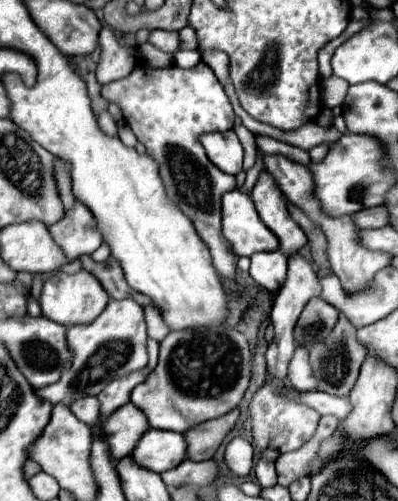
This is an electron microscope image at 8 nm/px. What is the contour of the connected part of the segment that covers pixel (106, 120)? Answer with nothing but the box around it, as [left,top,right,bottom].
[98,109,116,135]

